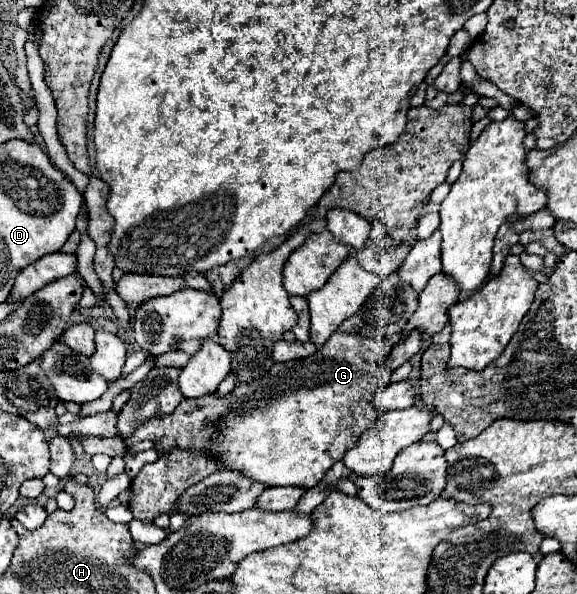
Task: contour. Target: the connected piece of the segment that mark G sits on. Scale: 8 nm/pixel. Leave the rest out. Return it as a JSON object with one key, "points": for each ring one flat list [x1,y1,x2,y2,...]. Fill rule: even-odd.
{"points":[[334,332,328,342,318,348,312,356,304,360,292,360,284,364,274,364,266,380,254,380,248,384,236,384,234,392,218,398,214,394,202,398,184,400,172,414,150,418,142,424,126,446,140,440,154,440,156,450,162,454,170,452,174,446,210,452,220,456,228,470,238,470,256,482,266,486,316,486,324,474,344,458,344,454,356,446,358,436,382,414,372,400,388,382,394,370,388,370,386,358,392,350,388,338,366,338,360,334]]}

